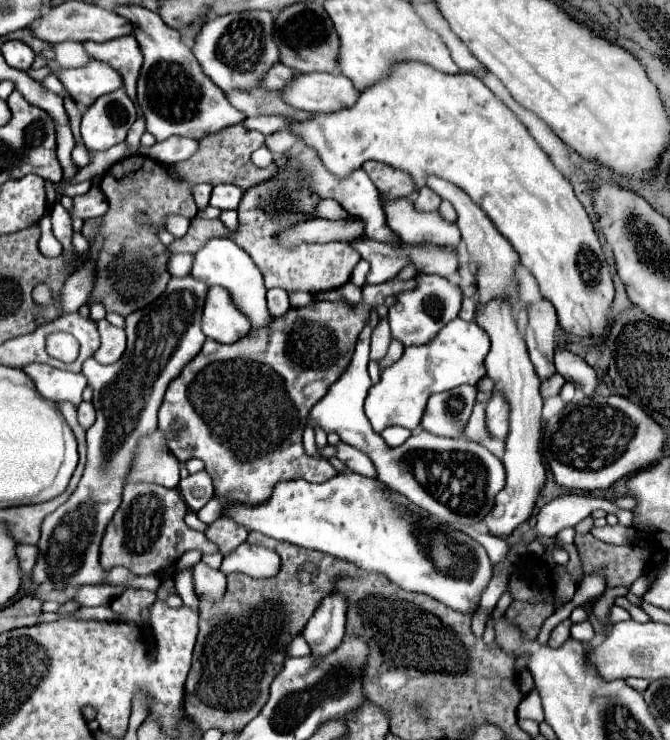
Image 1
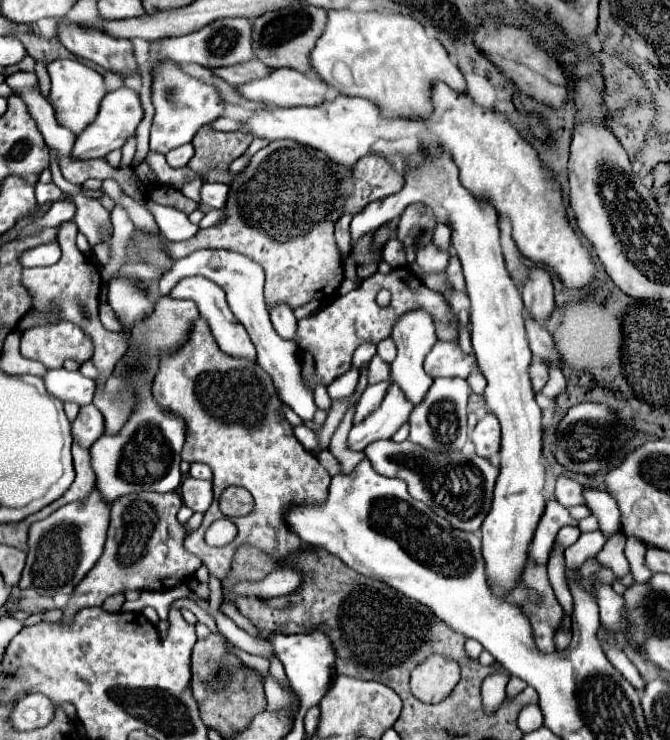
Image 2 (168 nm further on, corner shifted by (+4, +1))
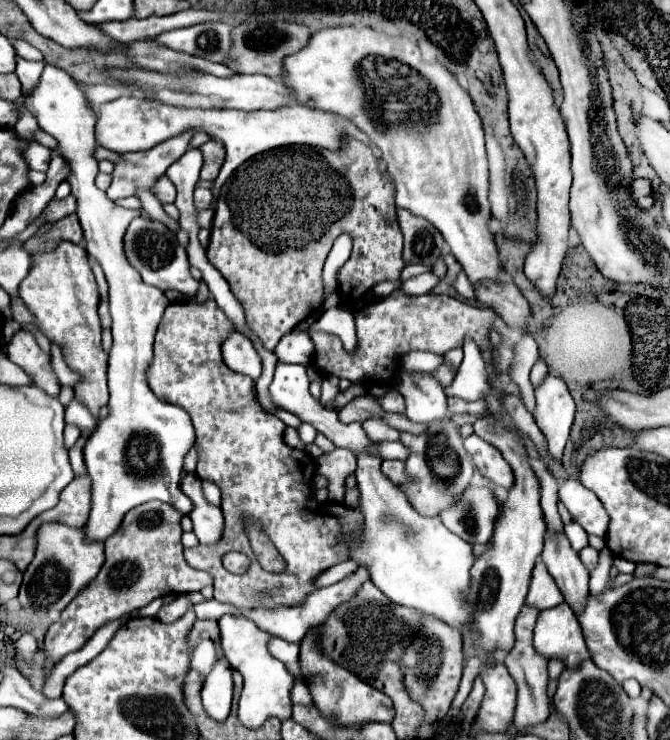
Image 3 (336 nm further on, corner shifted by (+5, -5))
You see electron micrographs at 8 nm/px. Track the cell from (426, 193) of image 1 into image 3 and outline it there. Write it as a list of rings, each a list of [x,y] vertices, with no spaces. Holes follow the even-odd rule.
[[[397,209],[397,217],[405,237],[405,263],[433,265],[445,251],[443,235],[427,219],[421,219],[405,209]]]

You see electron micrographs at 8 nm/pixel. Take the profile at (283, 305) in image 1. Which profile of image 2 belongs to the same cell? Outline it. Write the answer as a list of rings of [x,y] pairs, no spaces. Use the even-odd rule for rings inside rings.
[[[278,303],[270,309],[270,319],[274,329],[282,339],[294,339],[296,333],[296,317],[292,315],[292,309],[284,303]]]

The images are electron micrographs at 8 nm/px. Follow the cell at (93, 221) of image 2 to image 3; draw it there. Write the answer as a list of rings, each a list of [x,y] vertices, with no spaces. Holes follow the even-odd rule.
[[[17,101],[15,104],[20,112],[18,122],[14,127],[15,132],[17,132],[18,135],[20,134],[24,139],[34,140],[33,133],[39,129],[37,120],[21,101]]]

